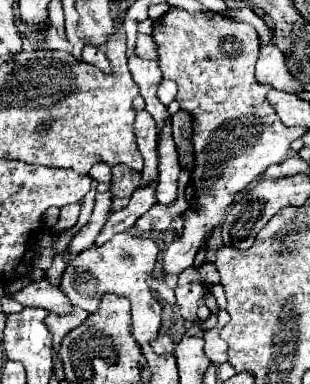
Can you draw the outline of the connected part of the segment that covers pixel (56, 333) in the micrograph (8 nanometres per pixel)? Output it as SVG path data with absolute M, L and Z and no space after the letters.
M75 310L73 314L67 314L67 316L57 316L57 314L49 314L45 318L45 324L47 328L51 330L51 336L53 336L53 346L55 346L55 354L59 354L59 346L61 346L61 338L69 334L71 328L77 328L79 324L85 322L89 314L85 310Z

